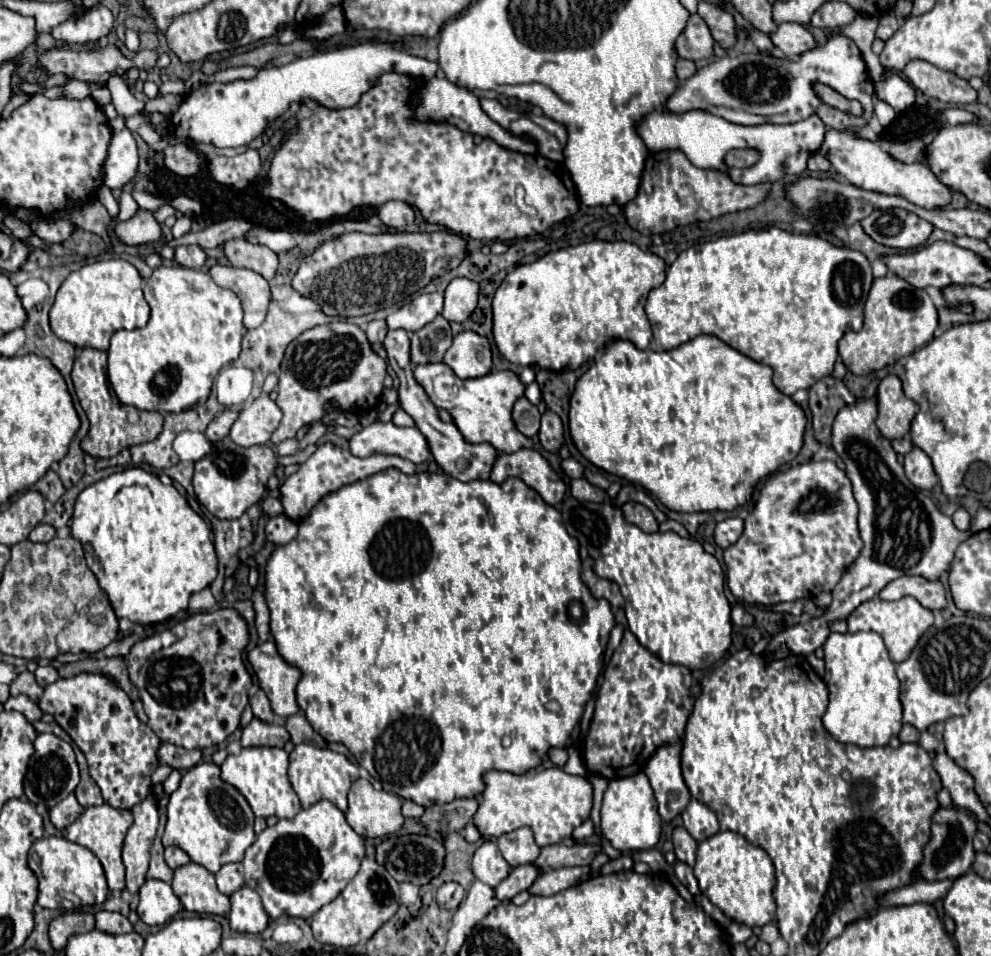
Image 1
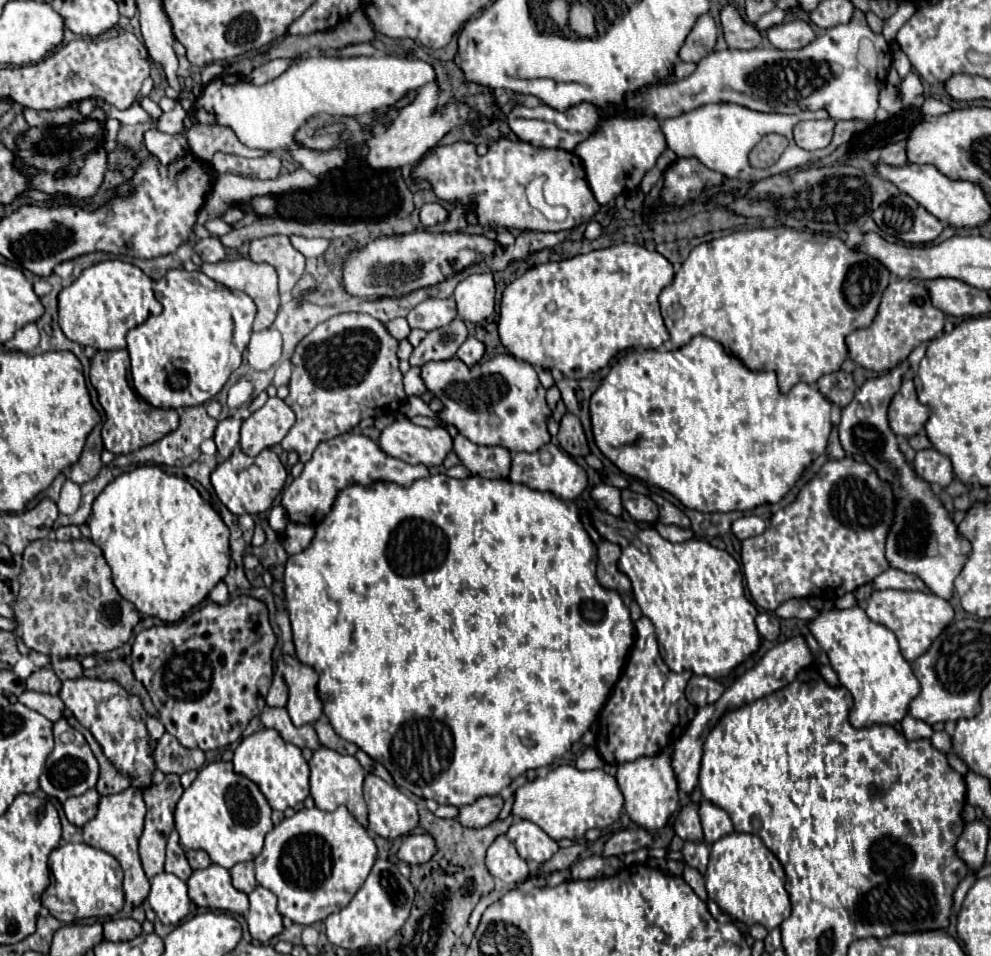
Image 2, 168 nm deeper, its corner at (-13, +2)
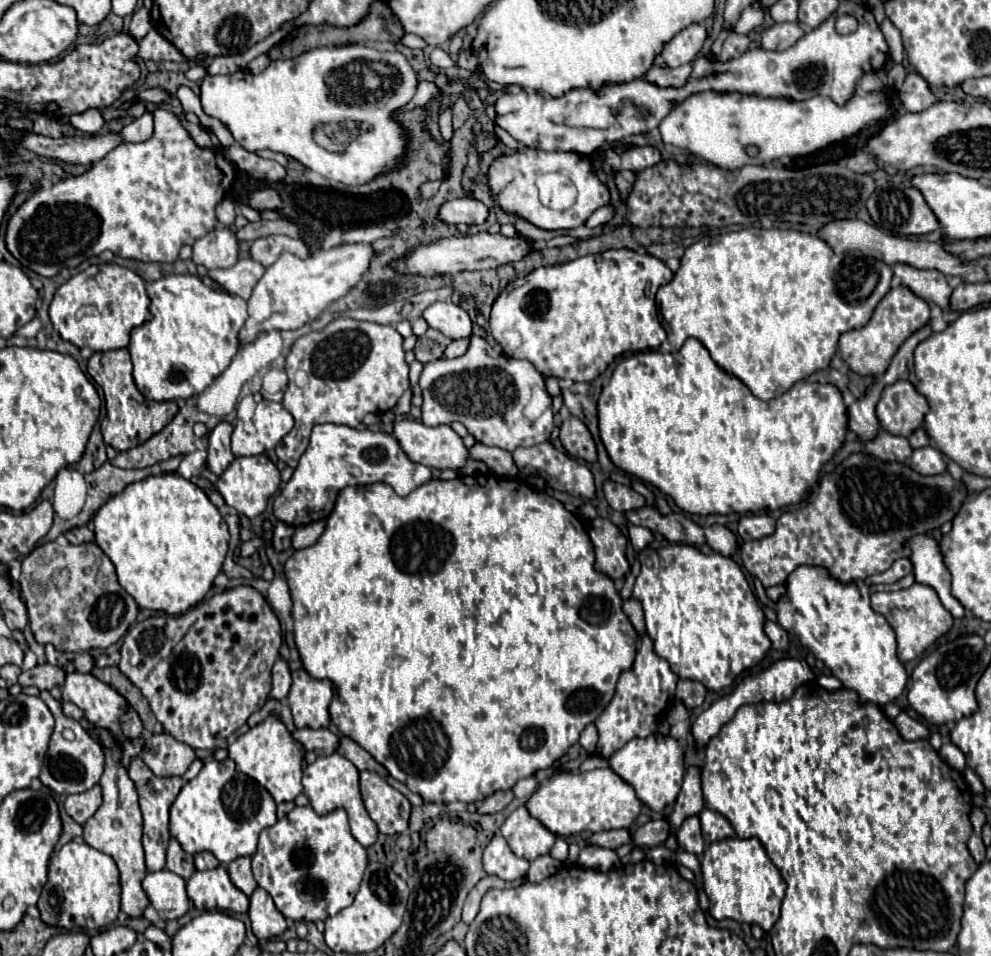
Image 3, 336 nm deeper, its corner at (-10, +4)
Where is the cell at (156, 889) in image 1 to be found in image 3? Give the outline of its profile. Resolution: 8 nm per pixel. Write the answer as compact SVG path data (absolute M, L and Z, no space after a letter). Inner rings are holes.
M169 870L149 872L143 880L143 888L151 906L163 920L181 918L189 910L189 896L185 894L185 880Z

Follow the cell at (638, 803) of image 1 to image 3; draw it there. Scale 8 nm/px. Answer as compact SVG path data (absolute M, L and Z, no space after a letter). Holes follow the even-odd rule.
M653 734L645 740L631 740L621 750L617 750L609 758L609 766L615 774L619 774L629 786L633 786L641 804L649 806L653 812L665 810L669 804L675 802L681 784L683 784L683 748L675 738L667 738L661 734Z

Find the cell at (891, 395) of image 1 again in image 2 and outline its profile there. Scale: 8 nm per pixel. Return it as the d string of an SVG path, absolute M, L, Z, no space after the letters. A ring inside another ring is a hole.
M906 378L902 382L902 388L888 406L888 422L892 432L896 436L910 438L924 428L928 418L930 418L930 408L918 402L914 382Z

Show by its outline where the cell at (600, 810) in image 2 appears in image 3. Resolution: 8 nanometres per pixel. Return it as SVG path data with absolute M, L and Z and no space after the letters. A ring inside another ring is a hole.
M611 768L589 770L587 774L559 772L541 782L537 792L525 804L529 814L537 818L549 832L557 836L577 836L585 830L601 832L613 828L629 828L641 810L633 788L625 784Z

